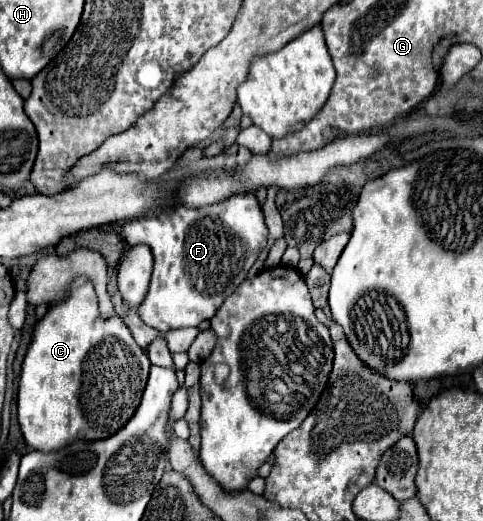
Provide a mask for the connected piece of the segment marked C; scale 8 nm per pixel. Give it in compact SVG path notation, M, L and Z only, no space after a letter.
M78 279L78 283L74 283L74 295L70 295L66 303L50 307L38 321L22 363L18 385L18 421L26 445L36 451L58 451L80 439L100 441L118 433L134 417L140 405L148 371L148 355L134 343L122 319L102 319L92 283L88 279Z

